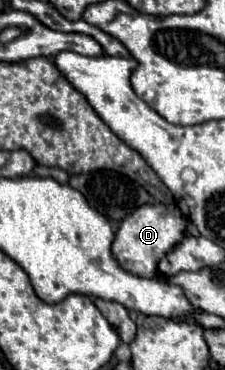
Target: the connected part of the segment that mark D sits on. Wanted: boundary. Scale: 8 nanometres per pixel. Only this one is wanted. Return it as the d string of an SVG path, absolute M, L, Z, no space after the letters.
M142 205L122 221L112 243L112 253L126 271L140 277L154 277L156 265L162 259L162 255L186 237L186 223L186 217L176 205Z

